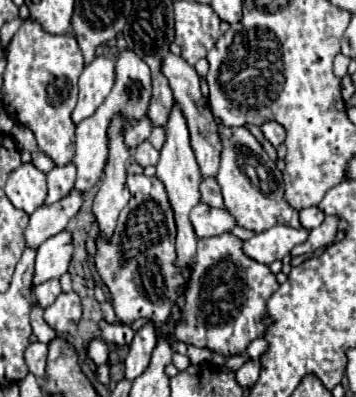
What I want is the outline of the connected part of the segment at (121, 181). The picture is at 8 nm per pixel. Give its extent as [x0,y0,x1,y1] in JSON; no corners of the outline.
[93,117,129,241]

